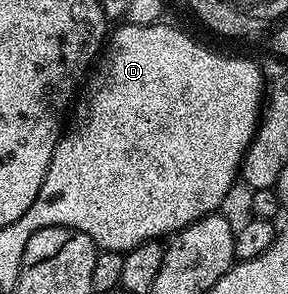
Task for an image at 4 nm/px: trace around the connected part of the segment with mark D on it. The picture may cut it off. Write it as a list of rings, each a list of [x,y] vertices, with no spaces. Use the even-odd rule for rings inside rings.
[[[165,22],[155,24],[121,23],[121,28],[113,27],[106,40],[106,47],[99,61],[100,73],[96,80],[89,79],[88,100],[75,101],[70,112],[70,119],[56,144],[54,154],[50,158],[50,166],[46,170],[46,178],[42,182],[42,190],[38,190],[38,198],[26,210],[22,224],[28,230],[37,232],[43,228],[77,228],[82,234],[90,234],[97,249],[106,252],[126,253],[134,246],[147,240],[160,240],[171,237],[190,226],[198,218],[215,213],[216,208],[228,196],[232,183],[237,183],[240,163],[244,161],[246,150],[256,133],[256,125],[262,115],[262,101],[266,96],[266,76],[252,60],[239,60],[236,56],[223,56],[220,52],[211,52],[208,48],[196,44],[192,36],[187,36],[180,28],[171,28]]]

